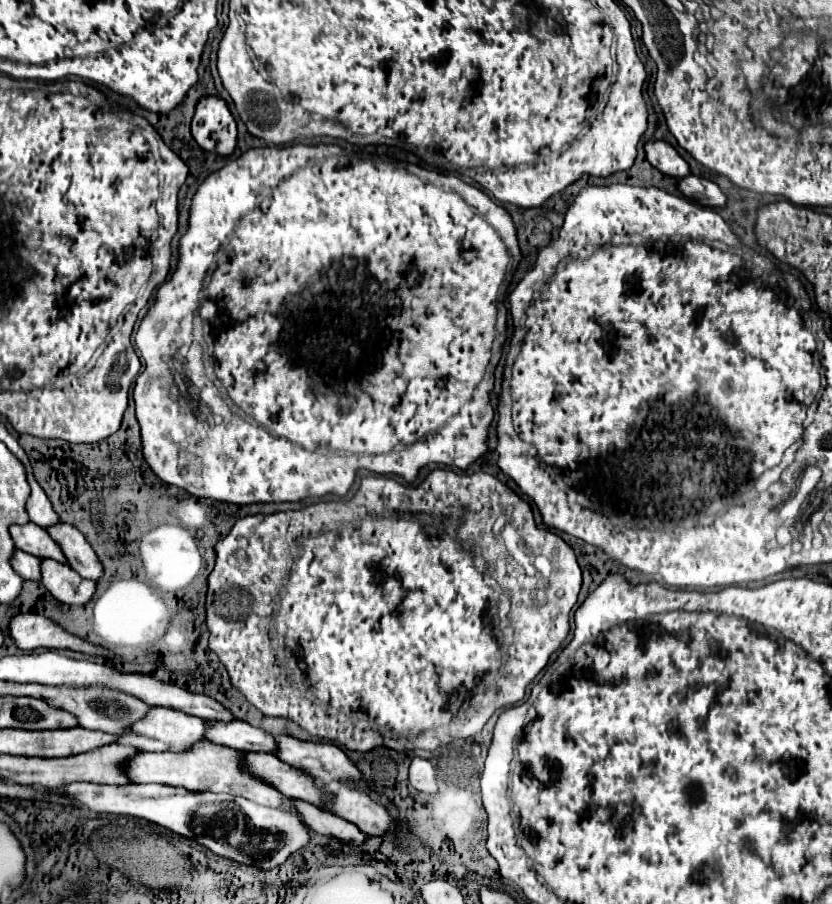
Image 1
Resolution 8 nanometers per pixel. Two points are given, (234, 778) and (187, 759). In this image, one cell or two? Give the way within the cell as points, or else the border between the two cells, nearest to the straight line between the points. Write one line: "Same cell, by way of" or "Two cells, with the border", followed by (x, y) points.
Same cell, by way of (210, 766)

